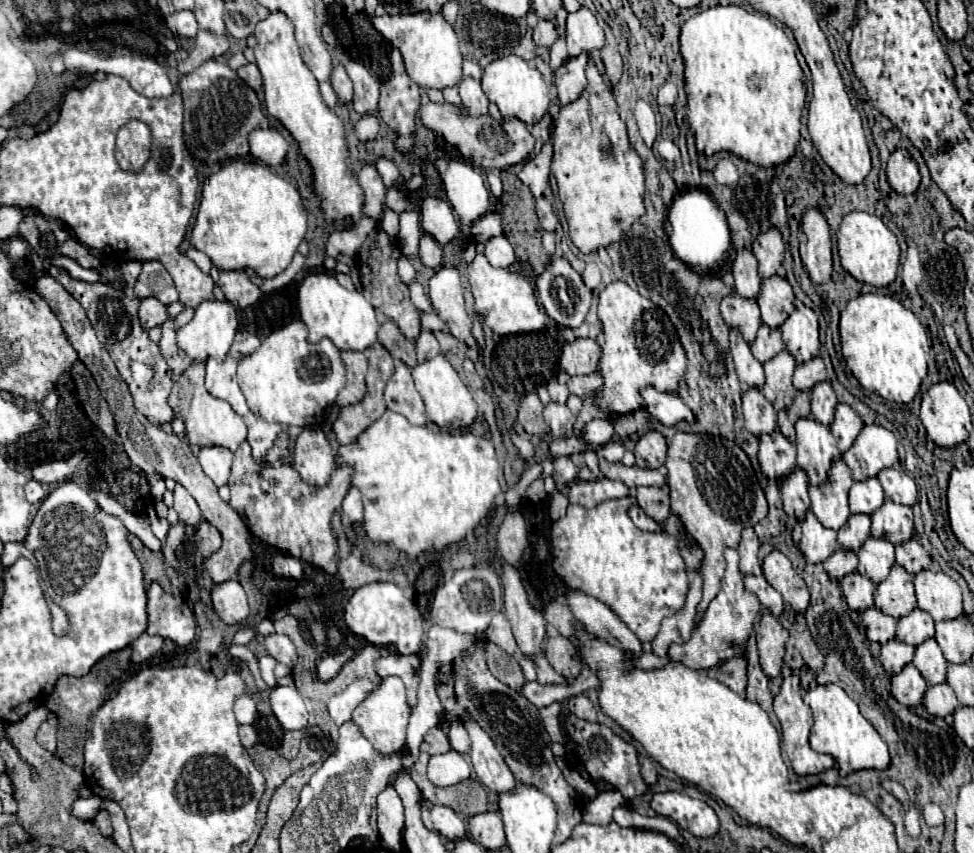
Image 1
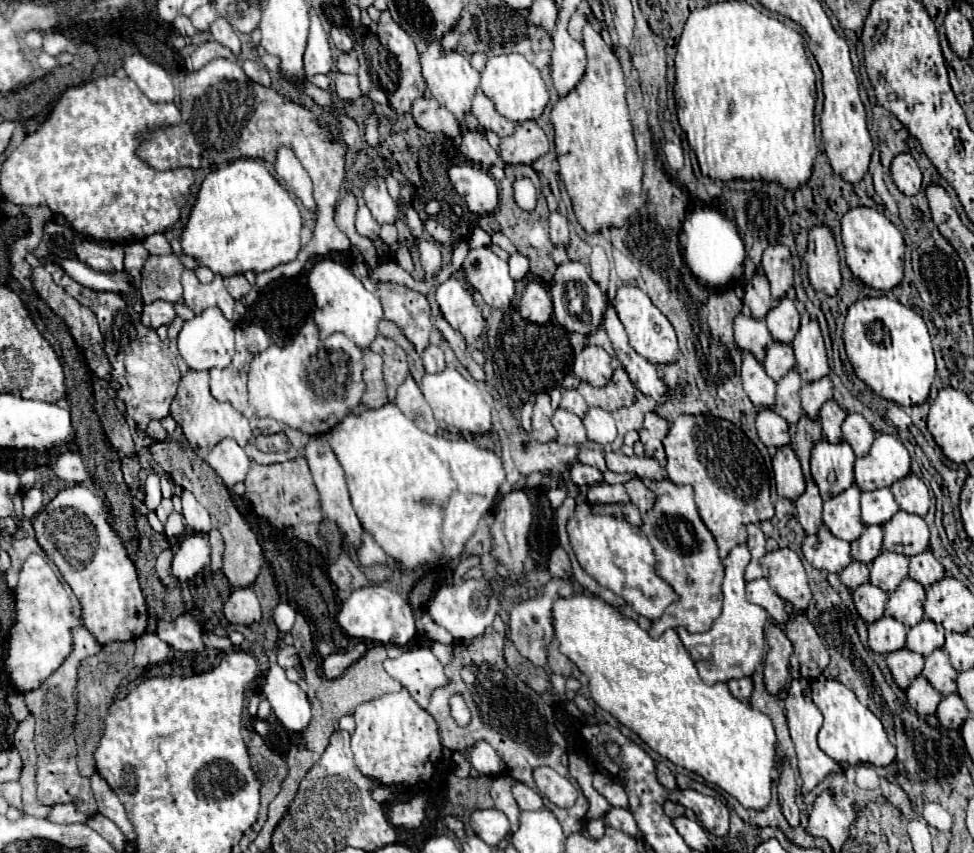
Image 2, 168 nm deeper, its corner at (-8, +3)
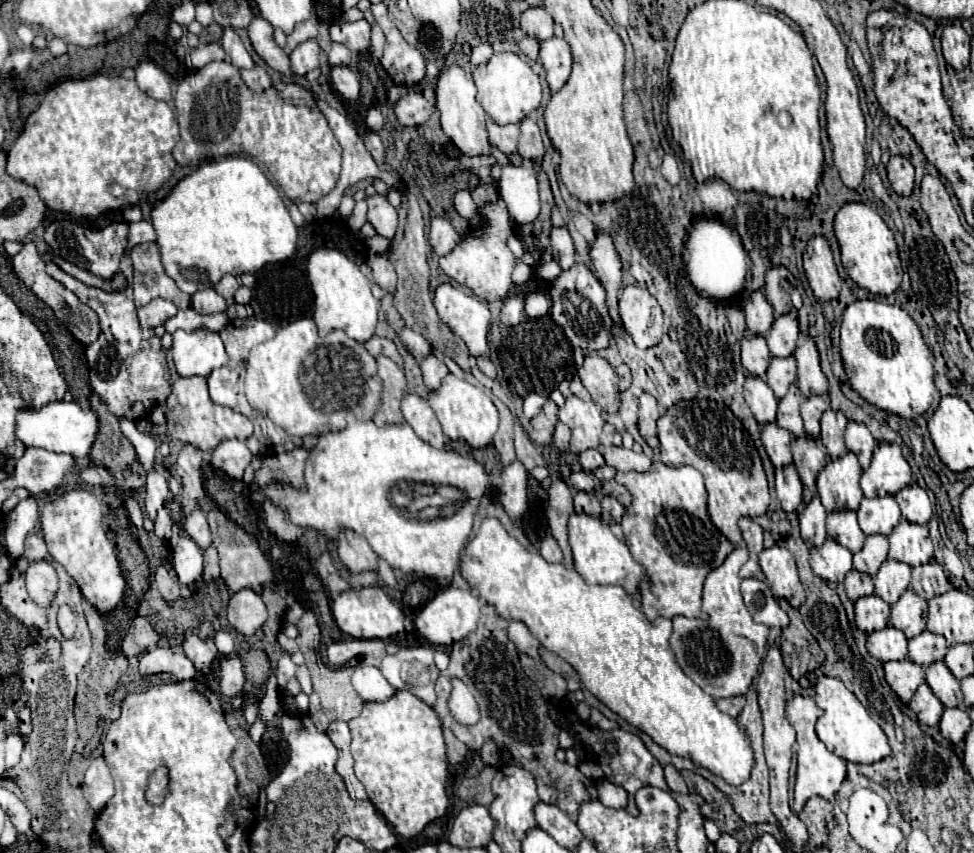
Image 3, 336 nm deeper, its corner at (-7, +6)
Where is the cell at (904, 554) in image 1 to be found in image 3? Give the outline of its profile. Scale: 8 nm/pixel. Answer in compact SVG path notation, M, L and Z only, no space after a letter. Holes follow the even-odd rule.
M928 562L912 568L912 590L918 592L922 598L934 598L944 594L952 588L950 580L946 578L942 566L938 562Z

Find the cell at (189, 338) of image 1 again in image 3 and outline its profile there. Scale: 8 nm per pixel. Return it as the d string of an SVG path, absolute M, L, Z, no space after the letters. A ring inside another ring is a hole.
M204 328L194 332L176 330L172 336L172 358L180 376L208 376L214 368L228 362L228 354L218 332Z

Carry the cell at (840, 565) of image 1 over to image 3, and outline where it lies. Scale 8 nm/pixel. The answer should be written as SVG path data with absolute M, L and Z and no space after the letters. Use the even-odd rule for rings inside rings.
M852 568L846 578L844 578L844 586L846 586L846 594L852 602L856 602L862 596L870 596L874 594L874 584L872 584L872 576L870 574L860 574L856 568Z

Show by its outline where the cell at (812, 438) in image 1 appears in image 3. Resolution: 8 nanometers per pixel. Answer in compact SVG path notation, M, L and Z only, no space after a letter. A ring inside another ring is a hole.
M852 452L828 460L816 480L818 496L822 498L826 512L858 510L858 504L862 500L862 490L858 484L860 474L862 468Z

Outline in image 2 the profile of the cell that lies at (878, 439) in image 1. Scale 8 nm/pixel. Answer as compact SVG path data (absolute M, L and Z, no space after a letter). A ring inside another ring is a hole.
M877 433L871 451L855 461L855 479L861 491L891 487L909 473L909 451L897 437L887 433Z

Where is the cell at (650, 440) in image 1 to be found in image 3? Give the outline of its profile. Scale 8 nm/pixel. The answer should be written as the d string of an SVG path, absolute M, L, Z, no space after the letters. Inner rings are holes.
M642 394L640 396L640 410L638 412L640 412L640 416L638 416L640 436L648 442L648 446L652 450L658 450L660 442L658 442L658 436L656 436L656 422L662 416L662 410L658 408L656 400L650 394Z

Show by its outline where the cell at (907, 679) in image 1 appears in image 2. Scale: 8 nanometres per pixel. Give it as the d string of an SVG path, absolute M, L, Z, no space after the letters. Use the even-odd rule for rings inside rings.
M919 675L907 689L907 701L919 715L935 715L941 701L941 693L931 687L931 683Z

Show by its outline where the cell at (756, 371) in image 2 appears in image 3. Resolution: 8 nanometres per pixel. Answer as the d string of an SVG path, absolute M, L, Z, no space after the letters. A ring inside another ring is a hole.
M748 374L746 382L744 382L744 398L750 404L758 424L776 420L778 400L772 394L772 388L768 386L768 382L764 382L764 378Z

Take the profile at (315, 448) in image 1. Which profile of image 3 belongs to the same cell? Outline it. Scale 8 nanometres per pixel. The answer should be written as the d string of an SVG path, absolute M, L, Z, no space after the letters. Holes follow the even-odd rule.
M340 530L338 538L338 554L342 564L350 572L366 572L366 570L376 570L376 552L370 548L364 536L352 532L352 530Z

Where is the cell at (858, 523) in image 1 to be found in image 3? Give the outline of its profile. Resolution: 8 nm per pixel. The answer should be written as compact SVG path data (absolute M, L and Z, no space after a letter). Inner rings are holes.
M872 534L872 538L866 538L862 550L854 554L854 568L858 572L866 572L870 576L876 574L880 564L888 556L888 538L880 538L880 534Z

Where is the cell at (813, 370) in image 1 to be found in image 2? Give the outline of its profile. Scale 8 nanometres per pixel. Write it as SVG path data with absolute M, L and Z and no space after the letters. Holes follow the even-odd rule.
M823 377L821 381L815 381L813 385L805 383L801 387L801 407L809 419L817 419L819 409L825 401L833 397L833 383L829 377Z

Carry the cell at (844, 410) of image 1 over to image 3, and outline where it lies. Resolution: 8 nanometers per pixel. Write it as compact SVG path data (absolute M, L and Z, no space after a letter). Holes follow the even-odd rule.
M848 422L844 436L846 436L846 448L850 452L854 452L858 462L860 462L860 466L866 468L870 464L872 450L878 444L874 440L874 436L870 434L870 430L864 424L860 424L860 422Z

